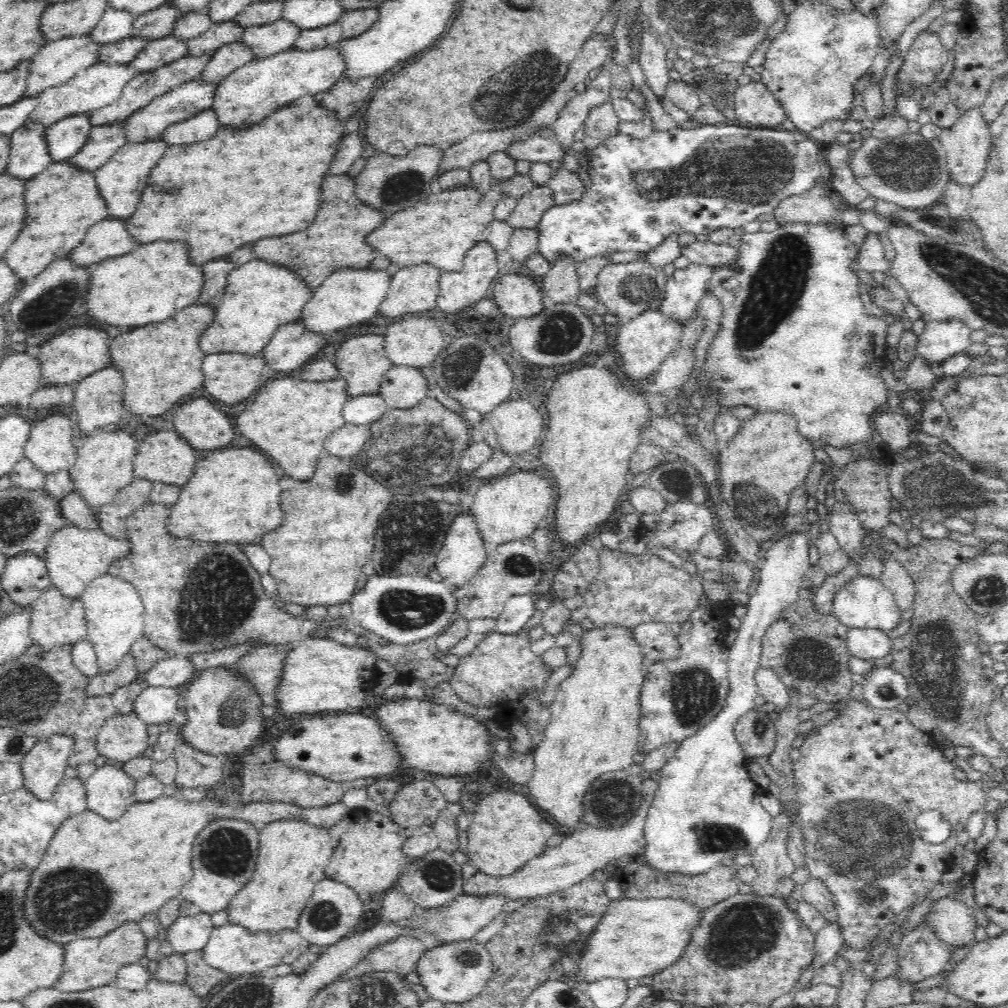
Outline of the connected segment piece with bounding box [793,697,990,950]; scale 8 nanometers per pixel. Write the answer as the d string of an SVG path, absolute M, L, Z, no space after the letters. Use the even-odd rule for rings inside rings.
M865 697L860 698L860 700L847 698L833 703L832 707L836 710L836 718L832 718L828 724L818 726L818 728L814 728L814 730L810 730L806 733L806 738L799 747L800 756L796 762L793 763L793 773L798 794L799 817L800 821L802 821L802 834L805 842L805 865L808 867L808 871L810 871L810 876L824 881L828 889L834 894L834 904L837 910L837 918L838 921L840 921L845 937L845 946L854 948L854 950L862 950L870 946L874 938L877 937L881 931L884 931L888 924L893 922L897 914L910 905L924 899L925 894L931 892L934 886L940 883L940 876L954 864L953 850L956 846L956 835L960 830L965 830L970 816L986 808L990 786L988 786L986 782L982 782L982 780L979 780L977 784L970 784L967 783L965 779L957 777L958 768L952 761L948 760L933 737L916 728L914 724L911 724L907 718L907 714L900 712L897 708L874 708ZM928 809L939 810L940 812L946 813L946 817L948 817L948 820L952 823L952 834L950 834L946 842L929 844L929 842L920 838L915 820L920 812Z

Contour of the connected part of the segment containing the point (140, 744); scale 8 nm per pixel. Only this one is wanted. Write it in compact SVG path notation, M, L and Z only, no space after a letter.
M134 712L129 716L116 714L98 732L95 749L100 756L124 764L148 748L147 727Z

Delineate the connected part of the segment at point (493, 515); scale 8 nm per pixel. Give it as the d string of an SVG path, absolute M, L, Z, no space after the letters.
M538 468L530 472L520 470L510 475L500 476L476 491L468 511L475 522L475 528L478 529L479 537L486 546L500 546L506 542L528 538L538 524L544 521L546 510L552 504L552 492L550 492L552 486L548 486L548 482L536 476L534 472L538 472Z

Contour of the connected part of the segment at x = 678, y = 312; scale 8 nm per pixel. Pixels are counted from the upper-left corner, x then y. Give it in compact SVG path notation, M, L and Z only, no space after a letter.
M690 263L682 269L676 269L667 279L666 298L659 312L662 315L687 325L697 317L700 300L708 292L712 267Z

